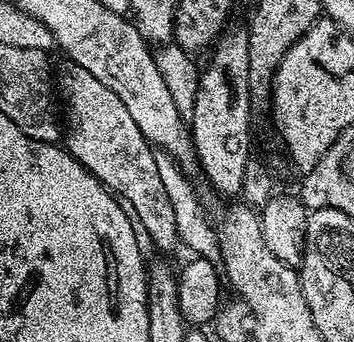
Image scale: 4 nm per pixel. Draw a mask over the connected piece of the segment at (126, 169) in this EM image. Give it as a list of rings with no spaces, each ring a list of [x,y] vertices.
[[[68,62],[57,77],[57,87],[63,109],[63,143],[65,148],[77,162],[83,163],[89,173],[99,178],[106,189],[121,198],[130,207],[136,222],[142,232],[147,233],[152,243],[161,251],[171,251],[178,246],[178,223],[175,220],[175,207],[171,204],[170,196],[163,179],[159,176],[157,156],[151,144],[146,141],[142,131],[135,124],[135,119],[128,113],[127,107],[120,102],[119,95],[111,91],[109,87],[100,83],[99,79],[87,71],[85,67],[79,67],[73,62]]]

